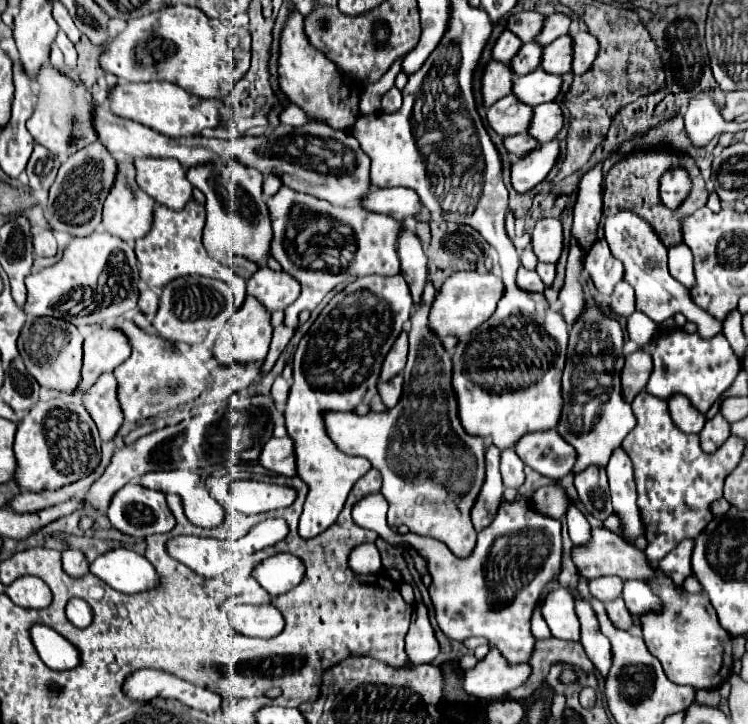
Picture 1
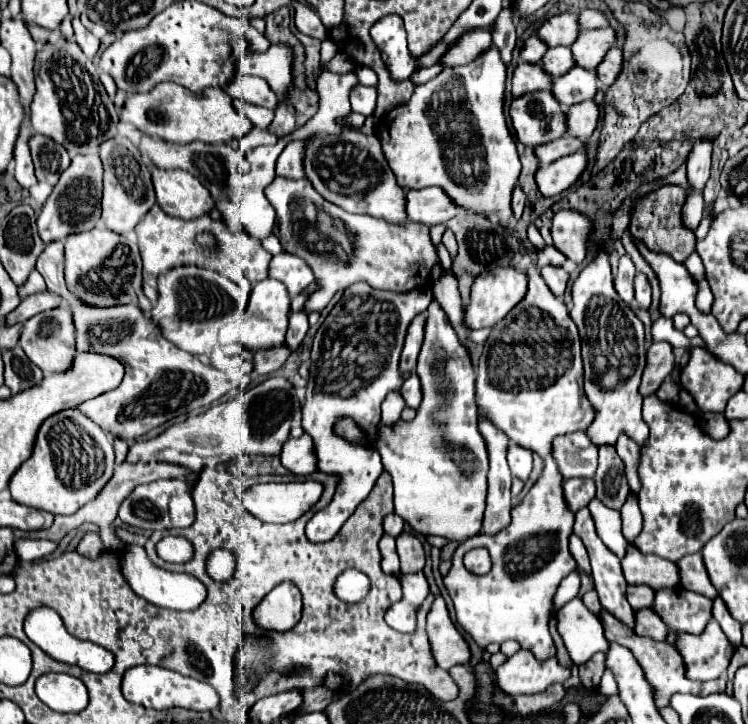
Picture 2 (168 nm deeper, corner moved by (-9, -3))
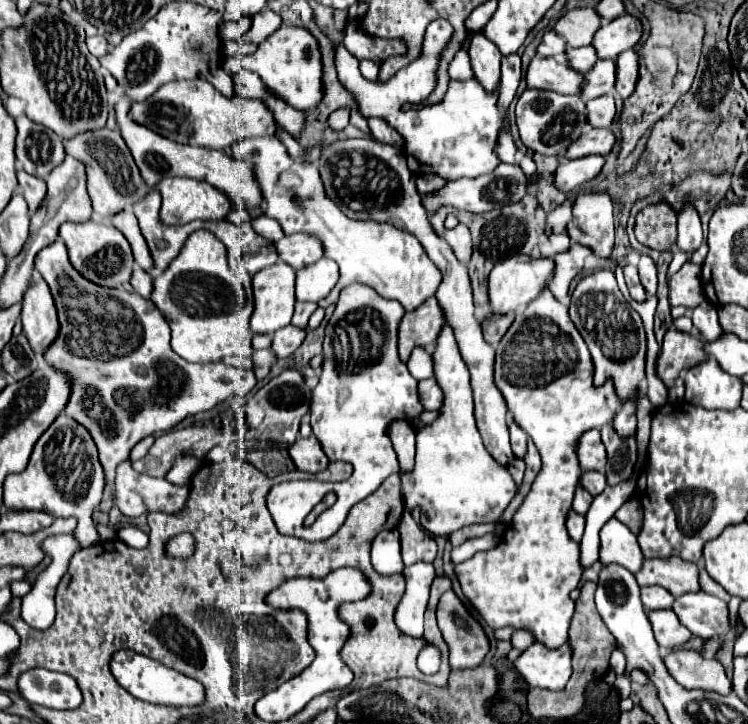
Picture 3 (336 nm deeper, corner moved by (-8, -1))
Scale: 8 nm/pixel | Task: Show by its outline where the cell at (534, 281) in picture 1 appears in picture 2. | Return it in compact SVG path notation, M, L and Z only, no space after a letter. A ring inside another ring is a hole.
M545 266L545 268L541 268L541 276L543 276L545 284L549 286L549 290L561 300L563 292L565 292L565 286L567 286L567 280L569 280L569 274L563 268Z

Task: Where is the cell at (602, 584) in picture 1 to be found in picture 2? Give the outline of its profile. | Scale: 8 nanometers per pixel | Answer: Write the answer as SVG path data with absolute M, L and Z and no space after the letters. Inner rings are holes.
M627 586L627 600L633 610L649 608L653 604L655 590L649 586Z

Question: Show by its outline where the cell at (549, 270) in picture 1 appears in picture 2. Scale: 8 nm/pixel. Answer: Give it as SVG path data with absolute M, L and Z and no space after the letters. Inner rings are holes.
M547 246L543 252L539 252L539 260L537 260L537 264L539 266L545 266L545 264L565 264L565 256L561 254L561 252L557 252L553 246Z

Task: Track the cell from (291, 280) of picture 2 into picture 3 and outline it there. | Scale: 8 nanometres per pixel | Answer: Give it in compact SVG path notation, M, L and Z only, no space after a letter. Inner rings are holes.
M294 234L284 236L276 242L280 260L288 262L294 270L300 270L324 256L324 246L314 234Z

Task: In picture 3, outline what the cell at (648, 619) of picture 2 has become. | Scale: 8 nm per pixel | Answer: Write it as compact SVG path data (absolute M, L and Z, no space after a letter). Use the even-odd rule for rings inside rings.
M654 610L648 612L648 618L660 648L678 648L692 638L692 632L680 624L678 616L672 610Z

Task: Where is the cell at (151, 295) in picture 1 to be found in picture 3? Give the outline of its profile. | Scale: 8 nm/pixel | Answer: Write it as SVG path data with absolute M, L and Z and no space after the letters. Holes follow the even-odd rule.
M134 266L134 272L132 272L132 278L130 278L130 284L134 288L134 292L138 292L142 298L150 298L150 292L152 292L152 276L144 270L140 270L140 266Z

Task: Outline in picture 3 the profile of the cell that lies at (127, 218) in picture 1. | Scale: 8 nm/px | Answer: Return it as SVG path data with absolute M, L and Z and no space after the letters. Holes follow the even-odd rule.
M108 128L86 130L84 134L76 134L76 138L62 140L62 142L64 142L66 154L74 156L86 166L86 186L92 200L92 208L98 216L110 218L116 212L130 208L134 202L146 196L148 186L140 178L140 172L132 160L132 154L118 130L108 130Z

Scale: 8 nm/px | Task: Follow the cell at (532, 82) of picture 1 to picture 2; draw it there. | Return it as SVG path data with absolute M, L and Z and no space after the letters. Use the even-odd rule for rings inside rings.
M571 68L565 76L553 78L553 98L561 104L561 108L569 108L571 104L579 104L585 100L591 100L597 90L597 74L595 70L583 70L583 68Z

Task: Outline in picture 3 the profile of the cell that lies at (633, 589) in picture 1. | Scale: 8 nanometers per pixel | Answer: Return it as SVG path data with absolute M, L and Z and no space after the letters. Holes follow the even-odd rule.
M706 592L676 598L674 612L694 636L700 636L704 640L726 638L728 634L732 634L728 602Z

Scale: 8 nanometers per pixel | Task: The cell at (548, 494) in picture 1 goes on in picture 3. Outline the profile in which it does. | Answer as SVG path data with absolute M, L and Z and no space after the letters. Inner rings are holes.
M588 470L582 474L582 486L592 494L600 494L606 488L606 478L604 472L596 472L596 470Z

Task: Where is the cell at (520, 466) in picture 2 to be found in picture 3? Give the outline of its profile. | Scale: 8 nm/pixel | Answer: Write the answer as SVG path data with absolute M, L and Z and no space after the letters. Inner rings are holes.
M508 416L508 428L510 428L510 442L512 442L514 456L516 456L516 458L524 458L524 456L526 456L528 436L524 434L524 430L520 430L520 426L516 426L516 422L512 422L510 416Z

